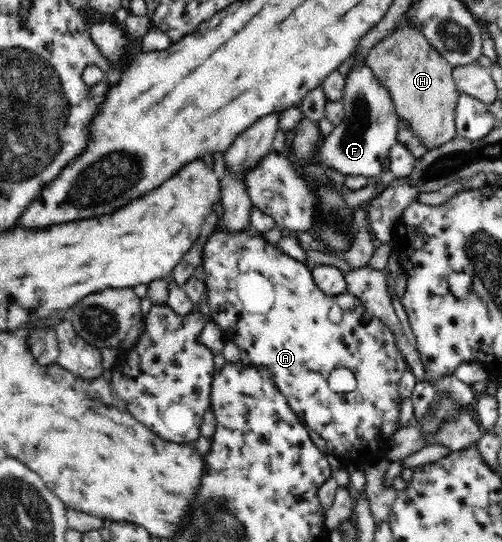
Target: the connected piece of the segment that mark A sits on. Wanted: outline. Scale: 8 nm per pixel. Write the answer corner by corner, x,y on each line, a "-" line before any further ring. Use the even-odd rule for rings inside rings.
222,228
216,229
207,237
205,245
203,245
202,259
201,265
205,272
204,285
206,286
204,294
207,295
210,319
213,319
221,327
224,335
237,345
240,351
239,360
245,365
265,368
265,371
269,373
270,380
274,383
274,387
277,387
279,394
285,397
293,413
309,429
313,429
315,433
321,435
330,451
337,451
337,454
341,453
341,455
347,453
347,456
351,457
352,461
360,458
370,461
381,458
387,452
392,435
399,429
399,423
401,423
399,411
401,411
402,396
400,395
399,385
405,369
405,362
397,347
392,331
378,317
373,316
358,297
351,295
349,292
340,293
338,296
325,295
314,284
312,273
307,266
285,256
276,246
271,246
266,241
258,239
257,235
250,233
250,230
243,231
243,233
227,233
-
337,367
353,371
357,378
357,389
355,391
349,391
349,393
345,394
333,393
329,387
327,377

